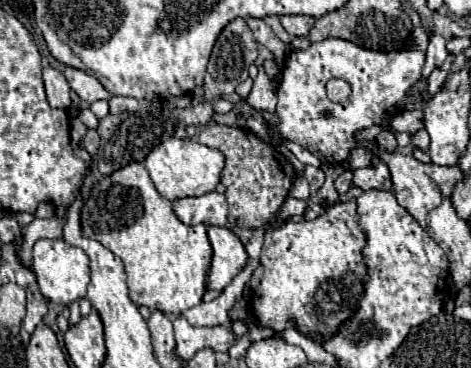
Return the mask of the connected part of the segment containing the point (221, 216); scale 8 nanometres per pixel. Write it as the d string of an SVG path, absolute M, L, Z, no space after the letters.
M209 192L197 198L181 198L173 202L173 210L183 224L227 224L227 202L219 192Z

